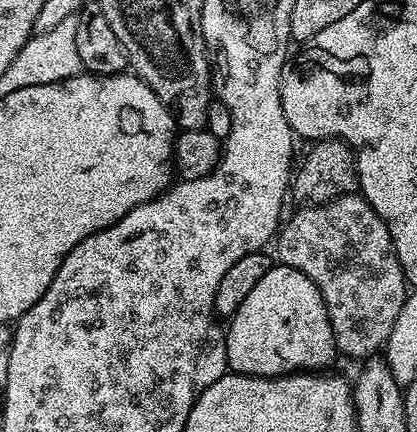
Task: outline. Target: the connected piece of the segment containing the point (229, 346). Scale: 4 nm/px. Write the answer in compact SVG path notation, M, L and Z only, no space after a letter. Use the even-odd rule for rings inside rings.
M275 263L252 286L248 298L229 317L226 333L226 363L231 373L240 376L289 376L291 372L318 372L326 370L339 355L338 347L332 334L332 322L316 282L300 270L287 264Z

